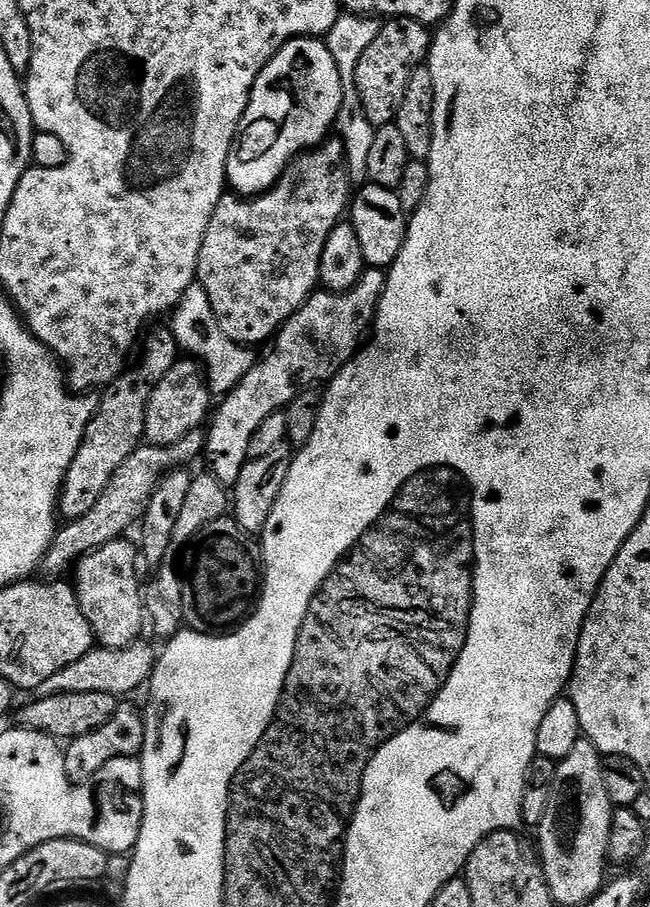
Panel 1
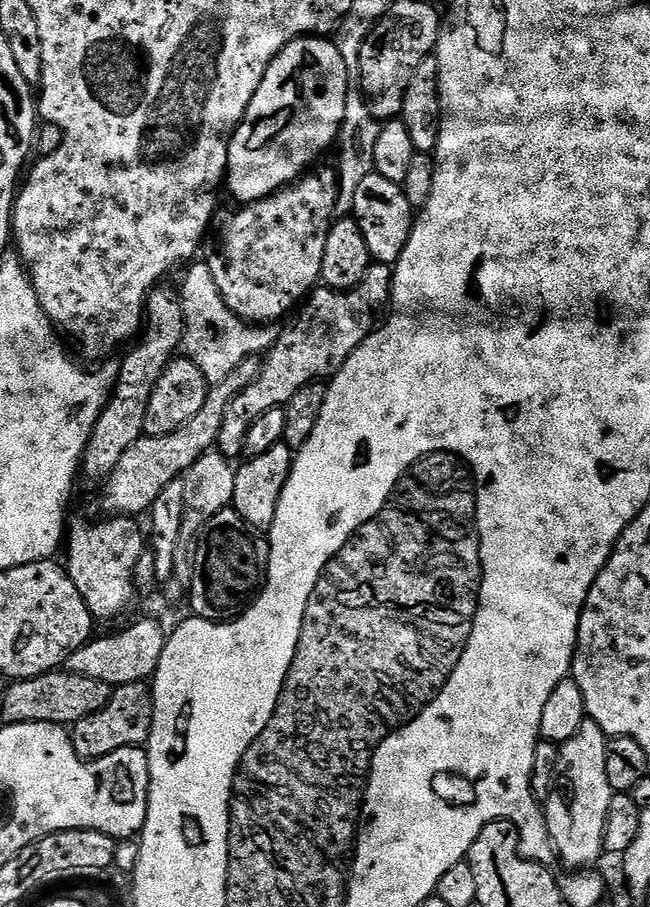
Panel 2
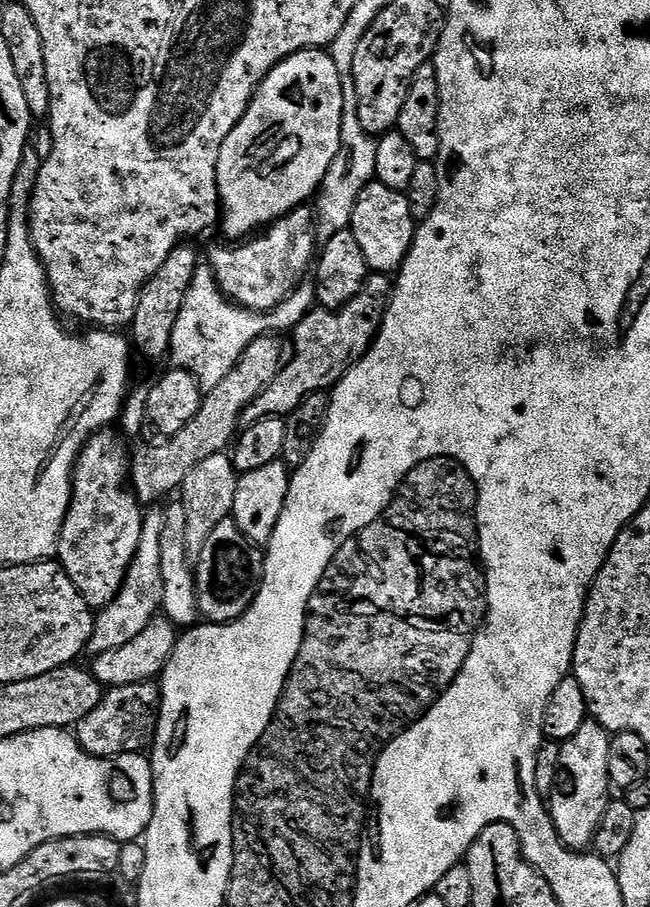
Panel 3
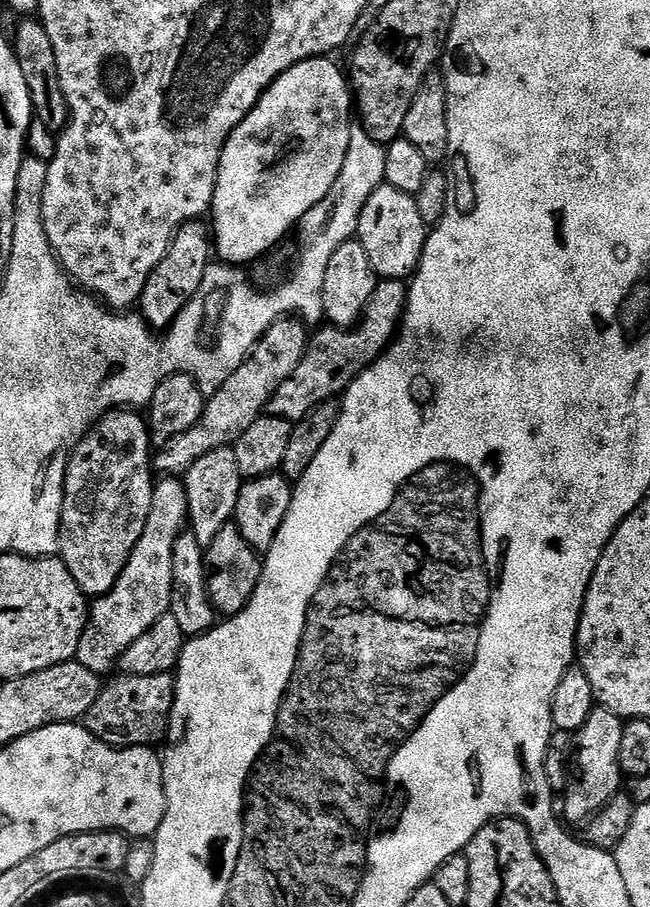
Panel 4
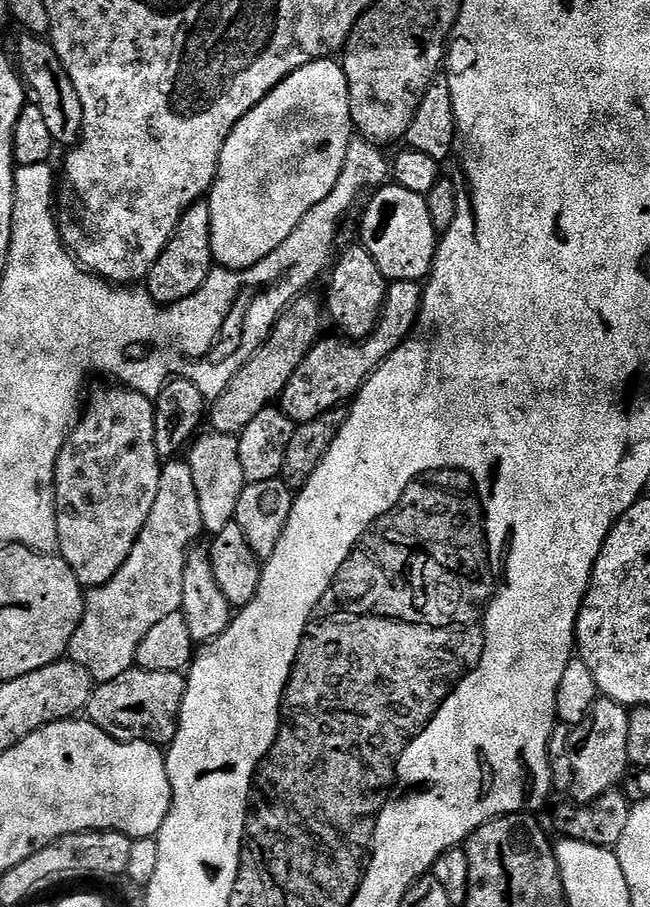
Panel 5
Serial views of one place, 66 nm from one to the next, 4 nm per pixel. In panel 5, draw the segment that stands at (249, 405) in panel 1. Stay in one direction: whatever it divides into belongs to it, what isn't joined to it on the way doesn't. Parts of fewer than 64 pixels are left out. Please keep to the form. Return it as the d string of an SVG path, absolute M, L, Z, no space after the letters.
M393 280L388 285L388 293L384 299L384 309L380 311L380 320L372 335L367 340L359 342L343 342L321 338L316 345L306 354L306 358L294 370L294 378L280 395L278 407L292 419L295 424L305 424L316 420L327 412L339 409L339 404L347 405L360 391L369 374L379 366L403 340L409 339L416 320L420 316L420 302L422 288L414 280Z

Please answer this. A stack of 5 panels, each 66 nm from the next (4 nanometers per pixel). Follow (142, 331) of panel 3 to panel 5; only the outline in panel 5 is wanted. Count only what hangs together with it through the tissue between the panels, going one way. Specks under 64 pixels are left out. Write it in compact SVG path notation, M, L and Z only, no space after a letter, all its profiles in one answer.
M207 203L192 204L184 211L170 242L162 250L158 262L148 272L146 290L161 306L178 304L190 298L214 269L212 259L212 223Z

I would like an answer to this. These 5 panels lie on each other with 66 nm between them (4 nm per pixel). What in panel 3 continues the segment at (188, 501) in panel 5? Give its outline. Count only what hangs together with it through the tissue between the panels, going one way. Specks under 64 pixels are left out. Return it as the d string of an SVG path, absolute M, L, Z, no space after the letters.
M160 506L145 511L142 538L132 559L132 565L118 594L105 608L95 613L92 637L88 640L87 651L99 654L105 648L117 648L130 638L137 636L150 621L155 620L164 607L164 582L162 580L162 534L164 533L165 509Z

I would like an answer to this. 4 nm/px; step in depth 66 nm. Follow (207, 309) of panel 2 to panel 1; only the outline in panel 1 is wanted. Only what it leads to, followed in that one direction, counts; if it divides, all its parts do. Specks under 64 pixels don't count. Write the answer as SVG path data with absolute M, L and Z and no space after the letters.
M197 282L191 284L186 290L186 294L180 303L179 312L182 318L180 340L183 347L187 351L188 349L198 350L199 353L197 353L197 355L201 358L203 365L207 369L210 369L210 383L213 391L222 394L231 392L233 386L235 386L241 378L250 371L252 365L256 363L258 359L257 353L252 353L250 349L246 348L248 347L247 345L240 343L231 333L226 331L225 325L222 323L221 317L213 305L212 297L203 283Z

